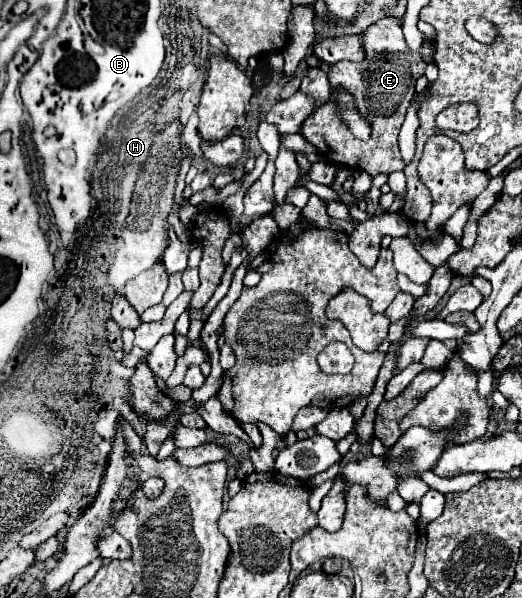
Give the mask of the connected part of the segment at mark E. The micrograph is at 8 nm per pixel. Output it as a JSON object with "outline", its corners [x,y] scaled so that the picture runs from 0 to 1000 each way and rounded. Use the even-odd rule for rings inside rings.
{"outline":[[[736,28],[701,48],[697,82],[701,99],[693,105],[640,105],[628,129],[651,132],[651,142],[667,145],[674,159],[701,159],[701,196],[713,209],[713,229],[701,239],[678,232],[674,222],[659,216],[651,196],[644,196],[636,176],[609,179],[605,189],[586,196],[575,219],[590,239],[598,239],[613,256],[625,256],[621,263],[628,269],[670,279],[678,286],[701,286],[709,296],[720,296],[728,289],[743,293],[751,286],[774,283],[774,273],[762,263],[762,219],[789,162],[789,139],[797,139],[797,129],[812,122],[816,105],[778,79],[770,38],[751,28]]]}

